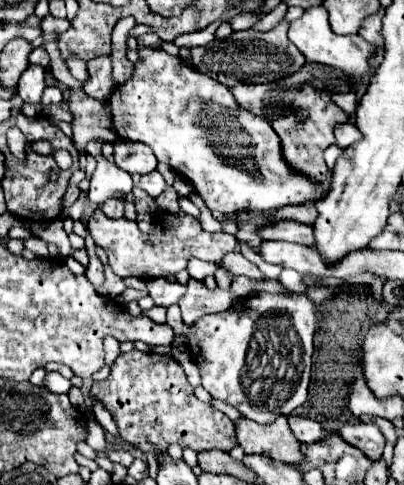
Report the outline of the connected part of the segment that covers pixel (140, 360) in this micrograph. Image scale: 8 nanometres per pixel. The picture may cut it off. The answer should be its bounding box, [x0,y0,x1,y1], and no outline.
[91,350,237,454]

